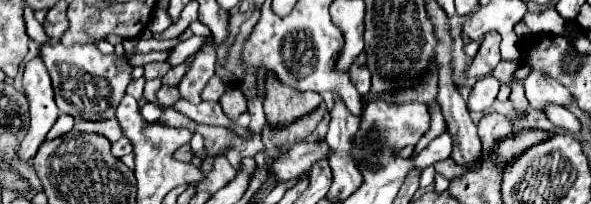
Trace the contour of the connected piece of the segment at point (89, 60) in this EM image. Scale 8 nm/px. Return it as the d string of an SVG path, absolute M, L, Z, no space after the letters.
M48 42L40 48L38 54L44 60L44 66L52 78L52 86L54 86L54 98L56 104L60 108L60 112L70 114L76 120L108 120L114 118L114 110L118 106L118 102L122 100L126 86L130 84L130 74L132 74L132 66L128 66L120 56L110 54L104 56L100 54L96 44L72 44L72 46L64 46L62 42Z

